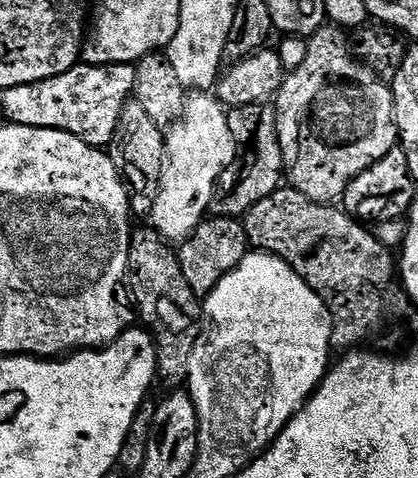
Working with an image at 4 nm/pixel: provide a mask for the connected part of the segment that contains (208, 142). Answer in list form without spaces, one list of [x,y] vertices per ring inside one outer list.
[[[198,91],[187,100],[181,117],[165,134],[166,158],[158,184],[158,194],[150,214],[151,226],[163,240],[178,243],[188,238],[210,213],[220,175],[232,163],[236,139],[228,131],[227,110],[217,96]]]

